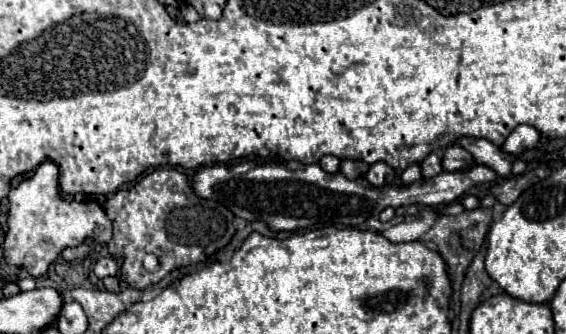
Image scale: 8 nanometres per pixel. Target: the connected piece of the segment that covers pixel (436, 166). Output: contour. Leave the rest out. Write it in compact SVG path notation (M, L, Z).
M431 153L431 155L421 163L421 173L423 173L425 179L435 177L435 175L441 173L441 171L443 171L443 169L441 169L441 157L437 157L435 153Z

